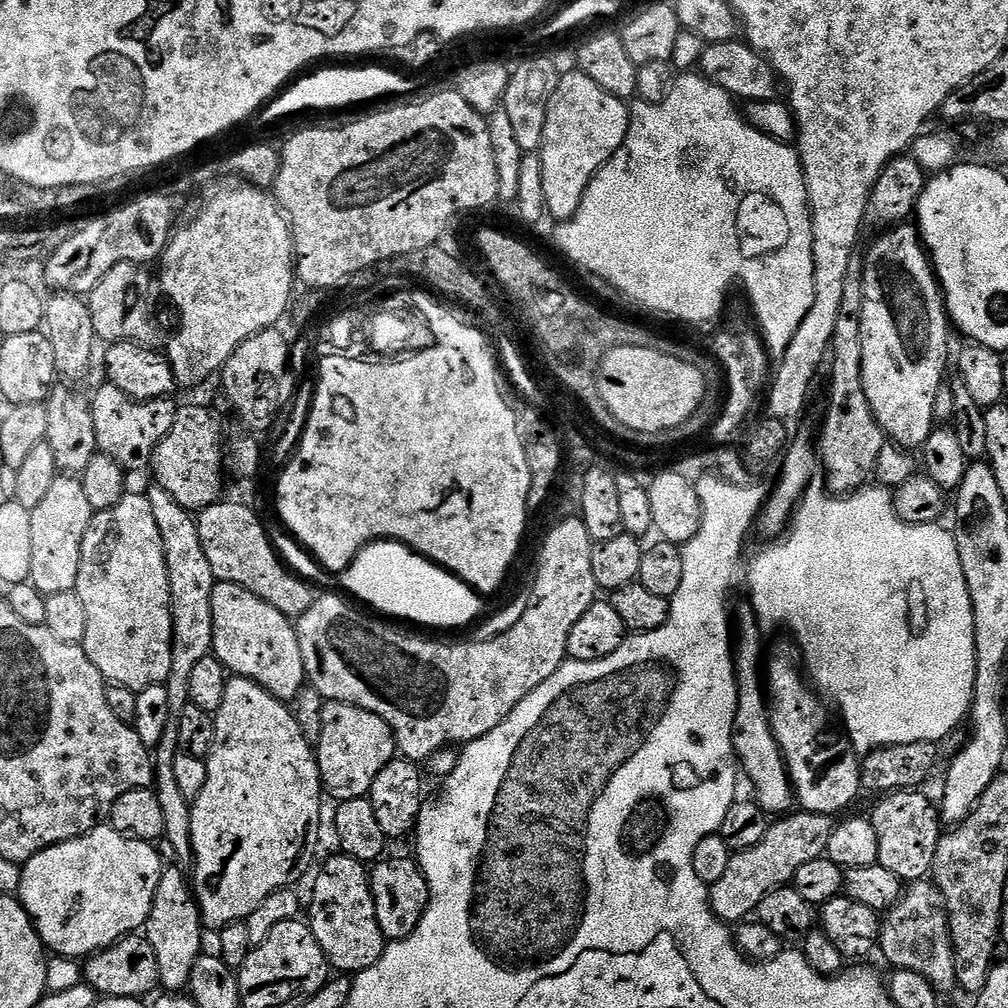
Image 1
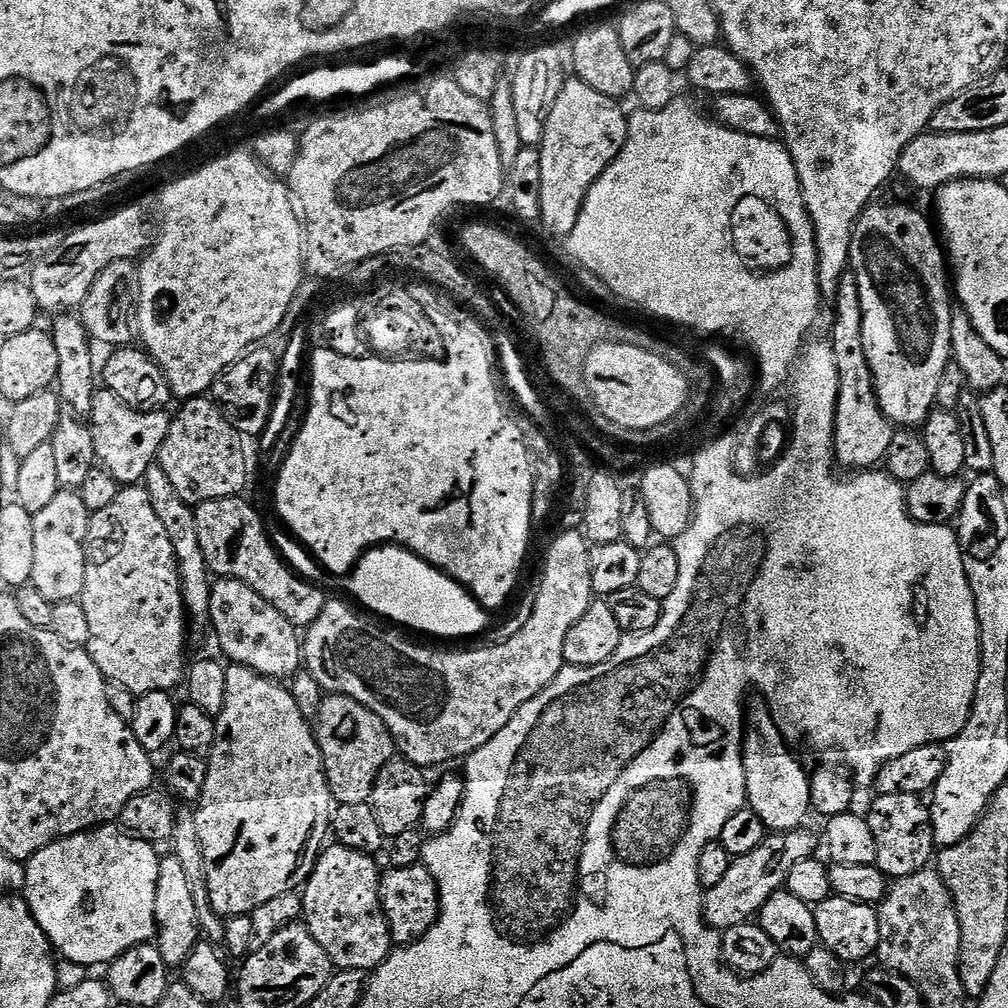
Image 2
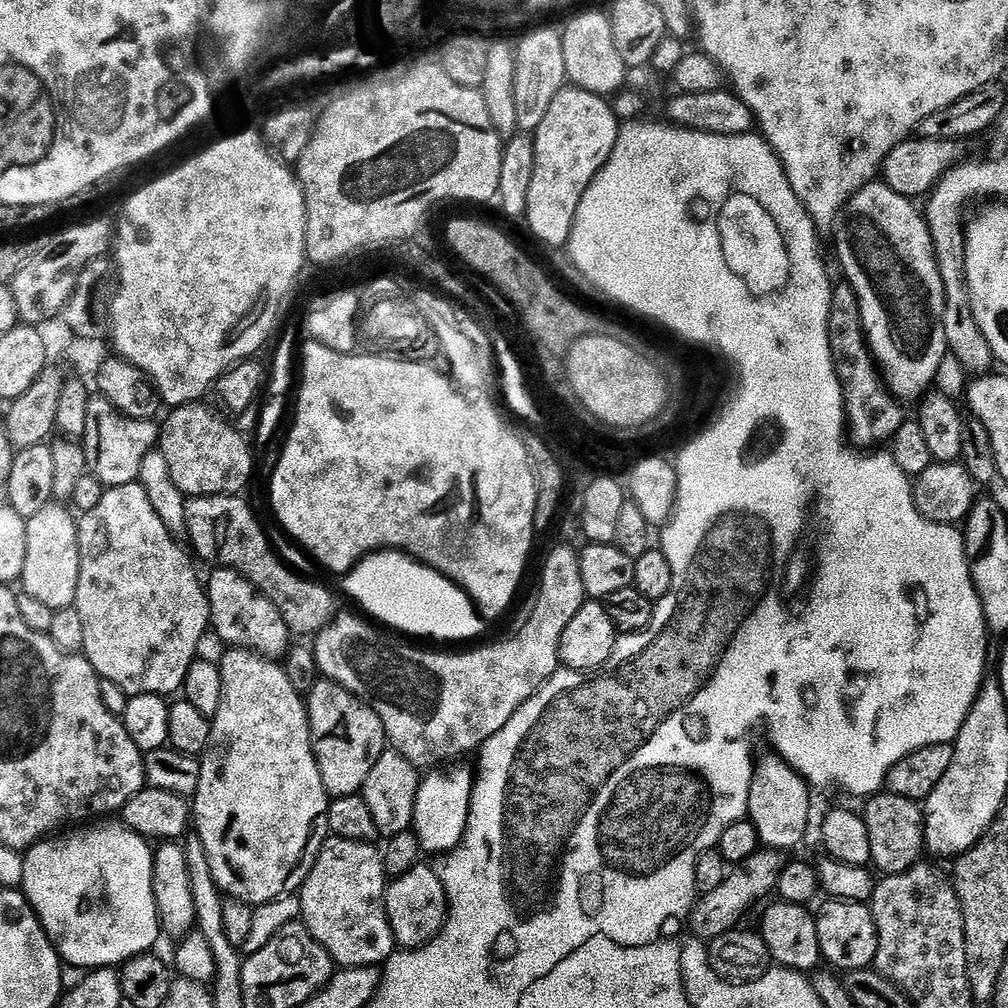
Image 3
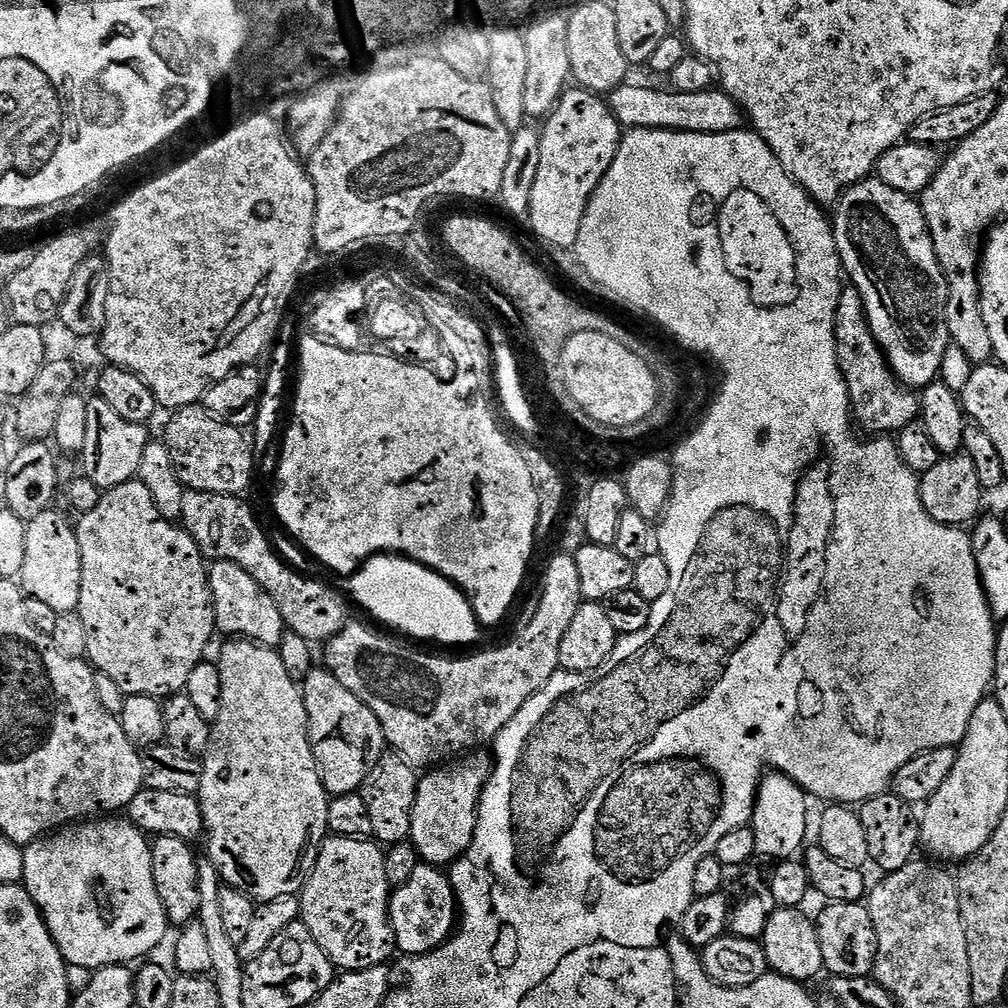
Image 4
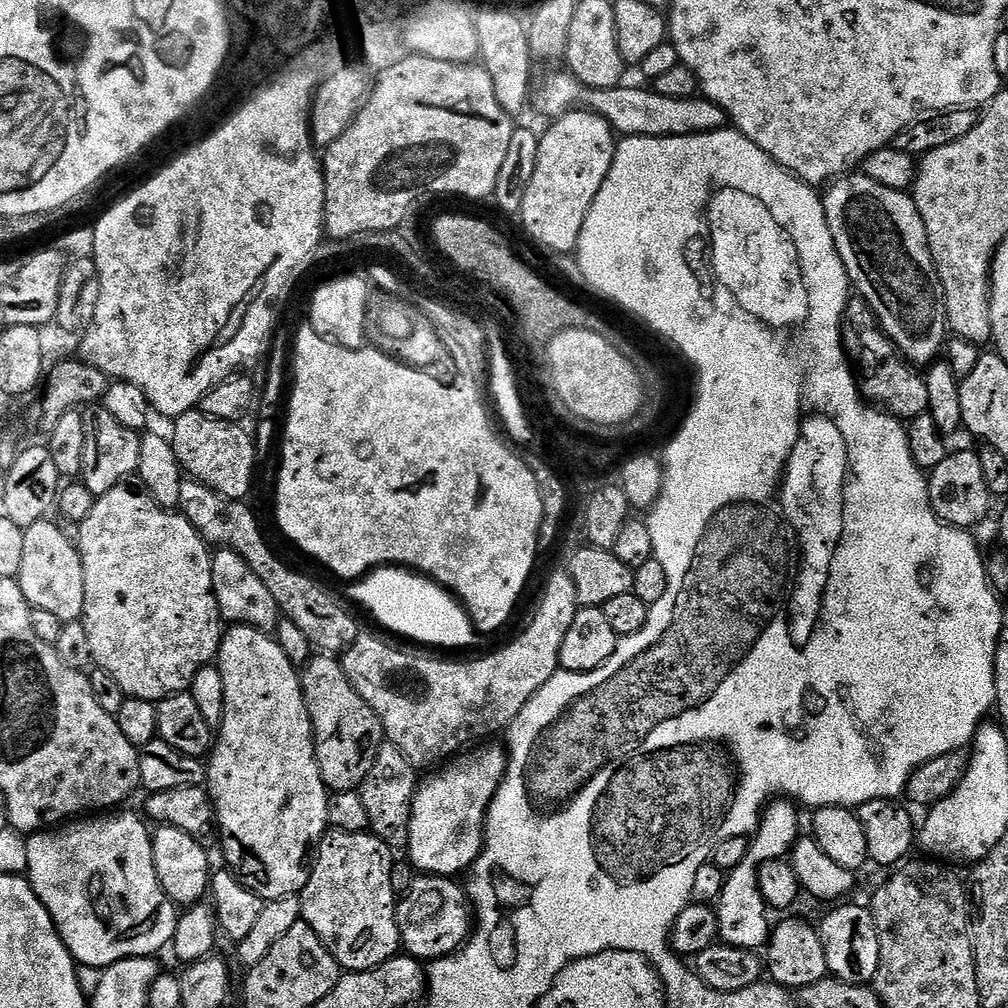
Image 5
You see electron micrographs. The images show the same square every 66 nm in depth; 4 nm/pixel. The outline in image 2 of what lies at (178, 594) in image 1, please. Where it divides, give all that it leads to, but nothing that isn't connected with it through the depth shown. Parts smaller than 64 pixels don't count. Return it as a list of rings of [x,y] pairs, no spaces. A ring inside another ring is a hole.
[[[159,463],[150,466],[146,470],[142,486],[150,494],[150,506],[154,506],[154,514],[166,526],[166,534],[170,534],[170,546],[174,546],[174,554],[178,562],[178,574],[182,586],[182,598],[184,599],[184,611],[190,621],[190,632],[193,637],[200,636],[210,628],[210,594],[214,577],[208,571],[206,554],[202,554],[202,546],[198,542],[198,526],[196,525],[196,509],[191,504],[182,502],[170,478],[161,470]]]

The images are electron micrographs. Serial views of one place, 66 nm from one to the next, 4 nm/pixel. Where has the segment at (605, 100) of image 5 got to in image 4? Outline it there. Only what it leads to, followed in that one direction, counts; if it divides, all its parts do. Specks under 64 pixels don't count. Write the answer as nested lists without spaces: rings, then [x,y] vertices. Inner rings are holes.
[[[632,83],[621,84],[608,96],[609,108],[625,129],[660,128],[706,134],[732,133],[743,129],[746,120],[743,109],[723,89],[711,88],[693,94],[682,94],[675,90],[656,90]]]

